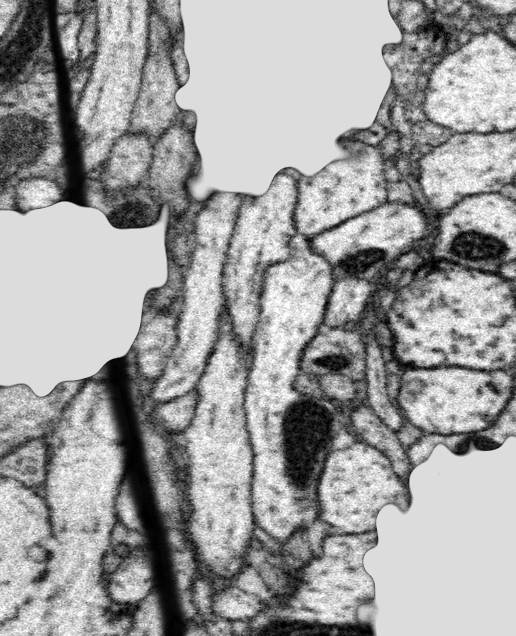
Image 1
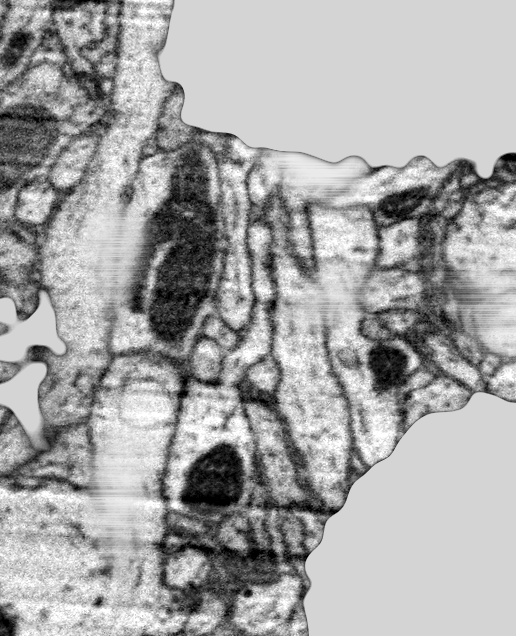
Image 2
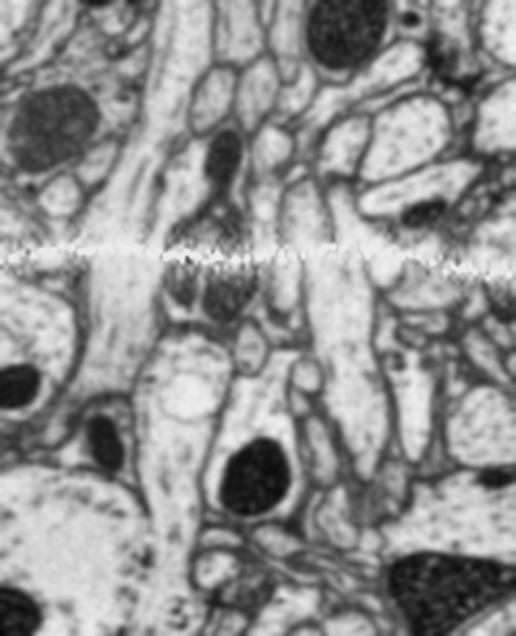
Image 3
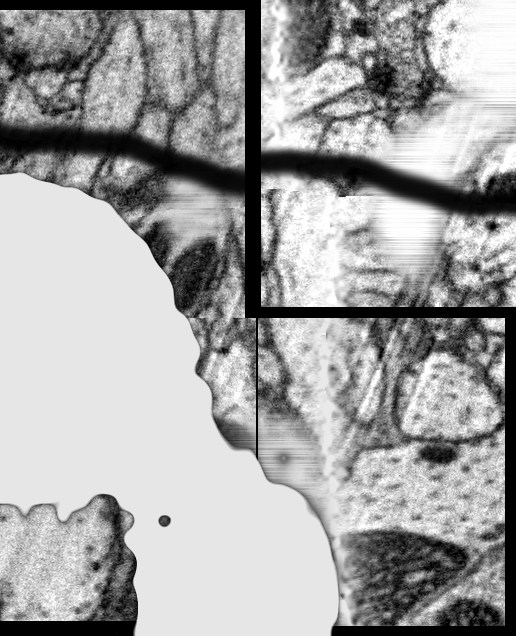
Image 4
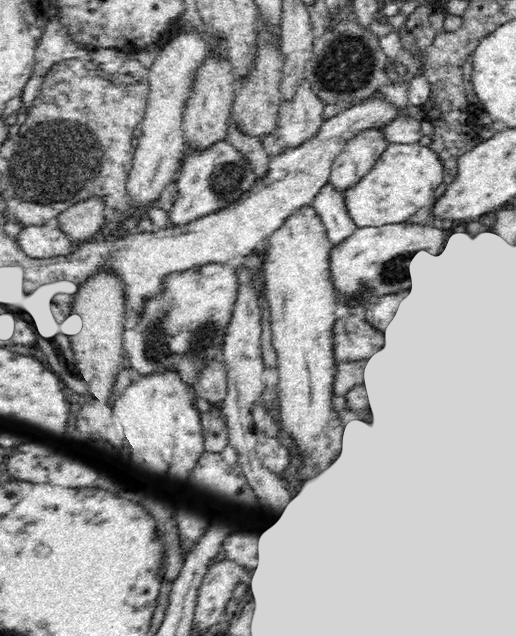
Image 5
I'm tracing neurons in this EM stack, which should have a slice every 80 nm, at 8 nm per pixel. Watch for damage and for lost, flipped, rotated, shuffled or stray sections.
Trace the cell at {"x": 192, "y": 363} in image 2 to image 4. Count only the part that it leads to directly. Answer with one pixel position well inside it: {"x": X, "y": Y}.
{"x": 221, "y": 321}

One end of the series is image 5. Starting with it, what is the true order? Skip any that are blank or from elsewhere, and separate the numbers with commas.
5, 4, 3, 2, 1

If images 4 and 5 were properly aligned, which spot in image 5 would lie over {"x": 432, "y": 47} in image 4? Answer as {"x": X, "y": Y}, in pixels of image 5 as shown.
{"x": 482, "y": 76}

